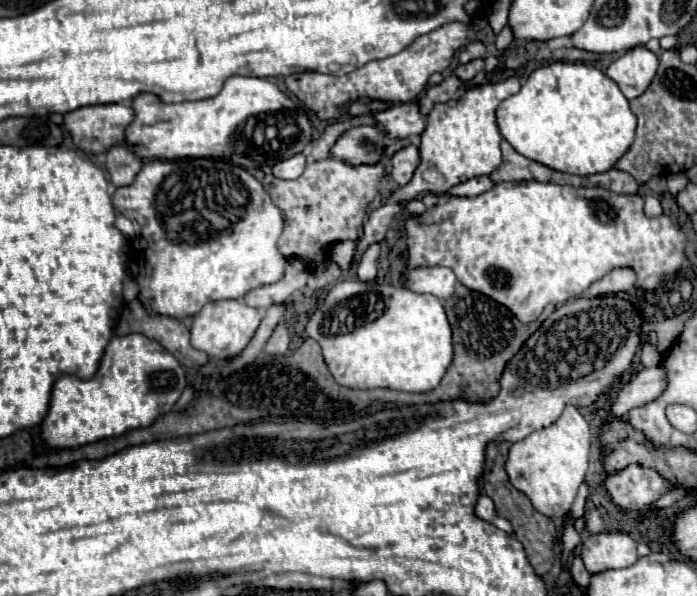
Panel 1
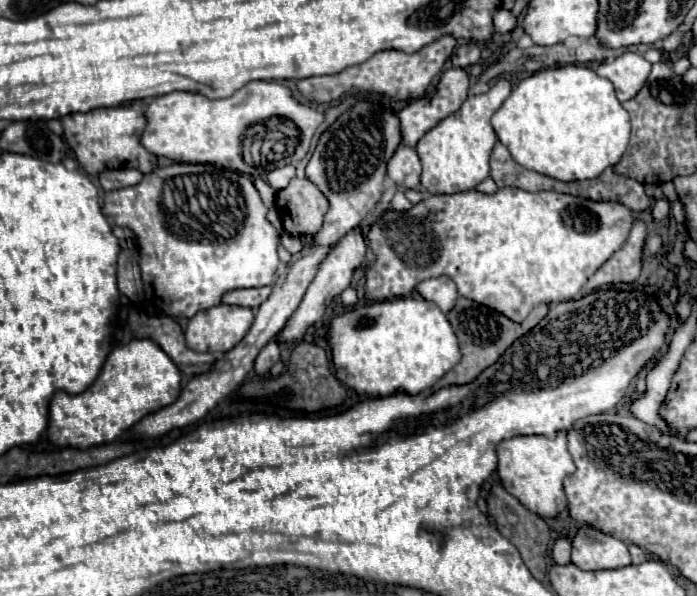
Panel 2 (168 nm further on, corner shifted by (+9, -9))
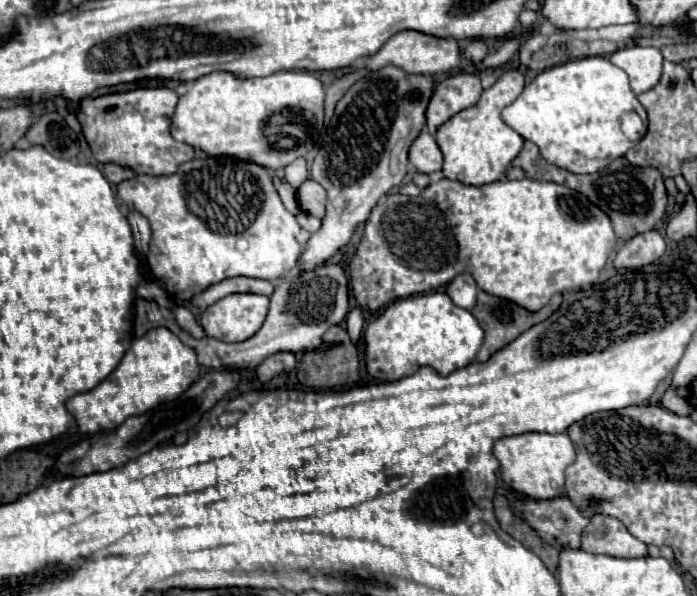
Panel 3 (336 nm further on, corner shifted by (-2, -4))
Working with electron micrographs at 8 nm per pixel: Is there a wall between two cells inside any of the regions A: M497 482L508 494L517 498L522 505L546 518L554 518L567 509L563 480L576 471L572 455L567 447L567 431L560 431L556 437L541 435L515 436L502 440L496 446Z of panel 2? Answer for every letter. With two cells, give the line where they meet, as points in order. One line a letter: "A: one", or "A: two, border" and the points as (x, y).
A: one

